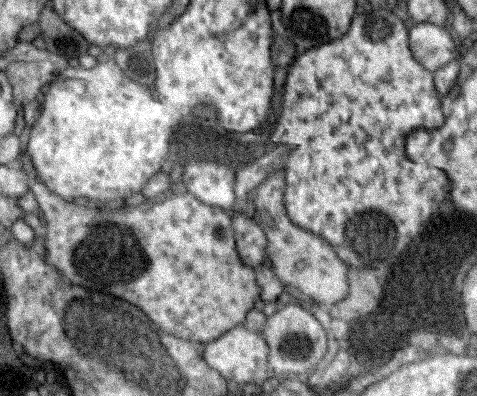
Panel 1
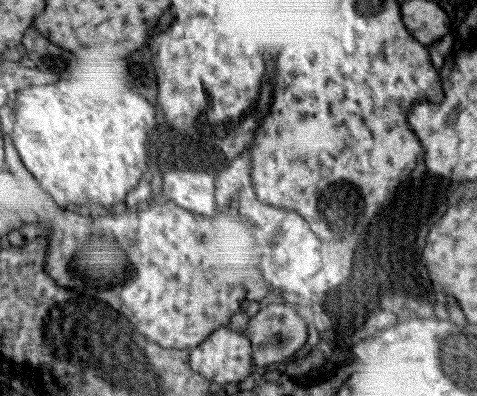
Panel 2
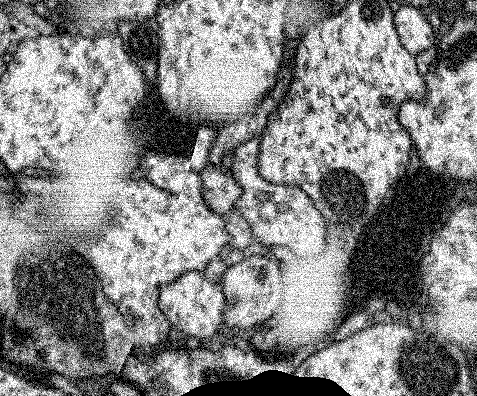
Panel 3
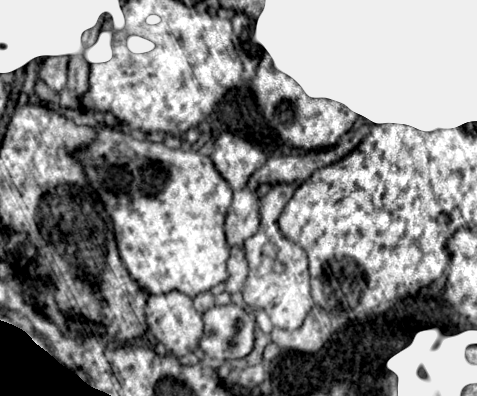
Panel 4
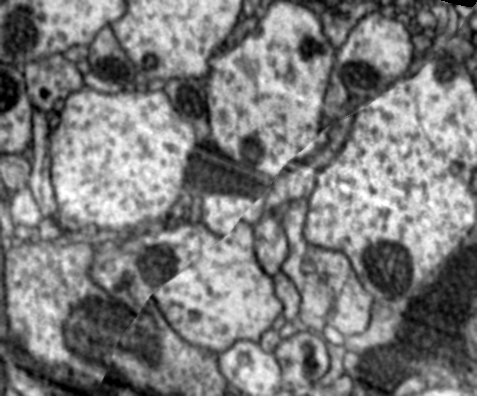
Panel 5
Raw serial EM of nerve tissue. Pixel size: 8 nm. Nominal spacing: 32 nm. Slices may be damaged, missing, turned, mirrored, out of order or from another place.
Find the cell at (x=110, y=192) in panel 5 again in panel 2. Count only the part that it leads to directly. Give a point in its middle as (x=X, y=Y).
(x=82, y=138)

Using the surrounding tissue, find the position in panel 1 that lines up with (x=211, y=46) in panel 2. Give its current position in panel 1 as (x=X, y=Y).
(x=220, y=67)

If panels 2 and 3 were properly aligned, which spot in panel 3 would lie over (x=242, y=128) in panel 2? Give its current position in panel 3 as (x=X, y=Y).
(x=257, y=112)

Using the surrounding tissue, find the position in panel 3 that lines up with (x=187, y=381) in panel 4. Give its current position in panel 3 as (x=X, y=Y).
(x=226, y=362)

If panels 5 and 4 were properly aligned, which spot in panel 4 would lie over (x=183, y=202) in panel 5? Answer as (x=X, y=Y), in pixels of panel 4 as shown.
(x=202, y=131)

